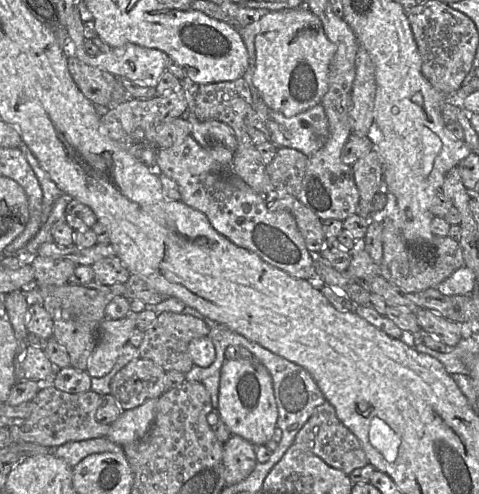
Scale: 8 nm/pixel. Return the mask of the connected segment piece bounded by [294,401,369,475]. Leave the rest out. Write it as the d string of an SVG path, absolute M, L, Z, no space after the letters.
M325 401L318 406L296 435L294 445L321 458L327 465L349 475L353 470L369 464L358 438L338 419L335 408Z

